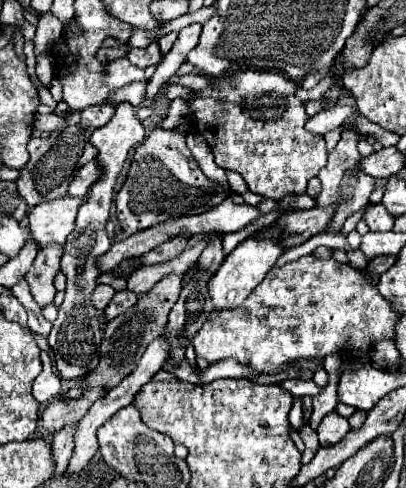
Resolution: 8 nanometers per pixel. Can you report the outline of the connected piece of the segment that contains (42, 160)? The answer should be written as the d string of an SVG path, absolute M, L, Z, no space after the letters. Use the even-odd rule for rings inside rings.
M70 125L60 135L54 135L54 137L32 137L30 139L30 143L28 143L30 159L20 169L20 177L16 179L18 193L20 193L20 197L24 197L24 201L30 207L34 207L38 203L44 203L44 201L52 201L52 199L64 197L68 193L68 185L70 185L74 173L82 165L86 165L88 161L92 161L98 155L98 149L94 149L94 145L90 145L92 131L94 131L94 127L86 127L84 129L80 125Z

